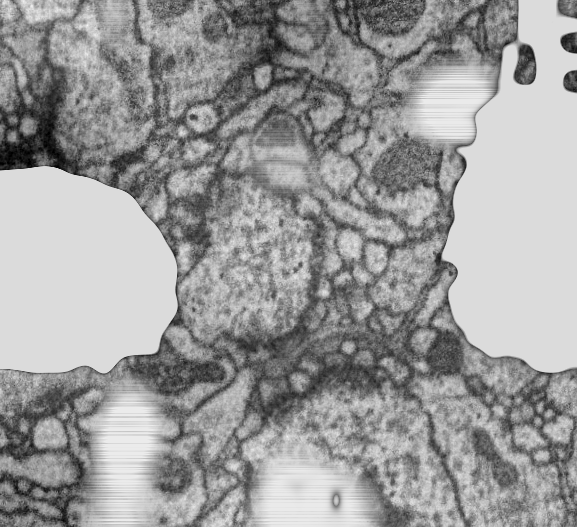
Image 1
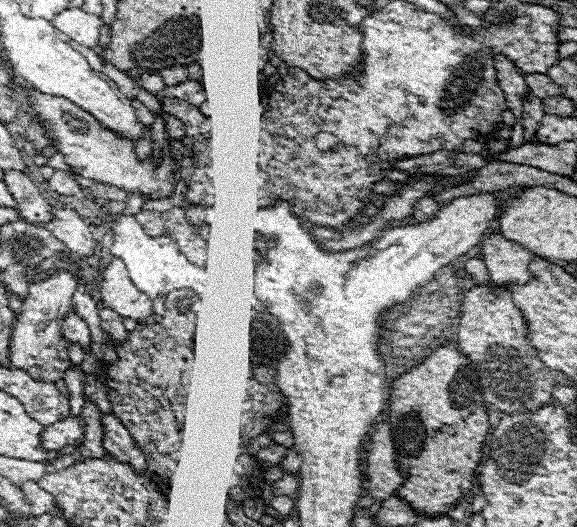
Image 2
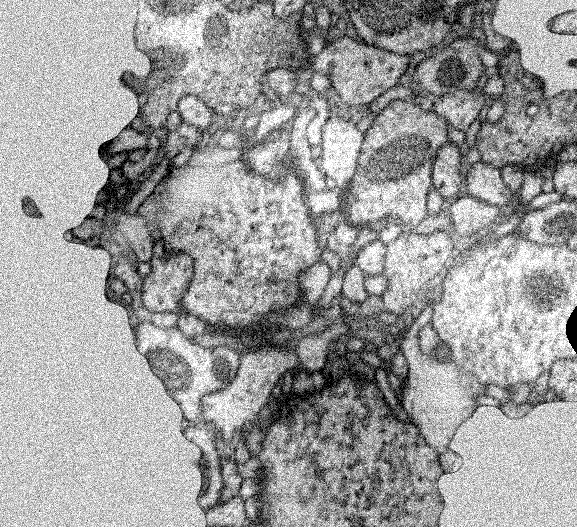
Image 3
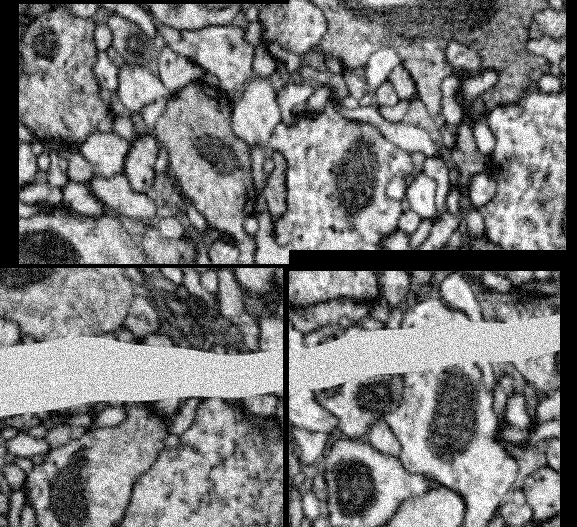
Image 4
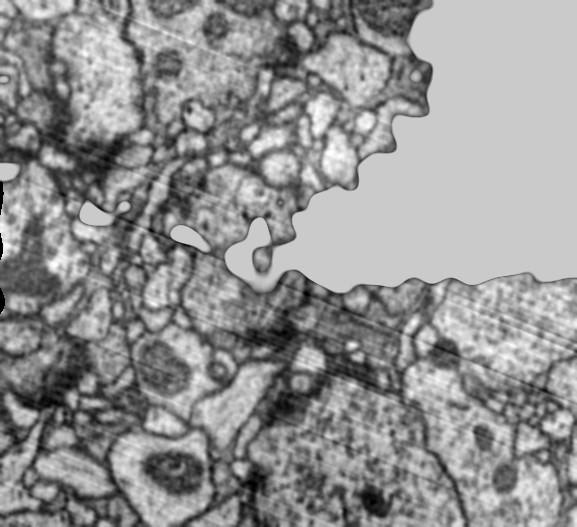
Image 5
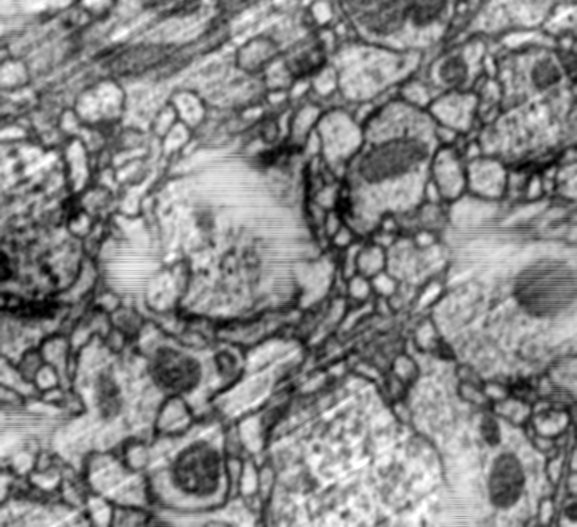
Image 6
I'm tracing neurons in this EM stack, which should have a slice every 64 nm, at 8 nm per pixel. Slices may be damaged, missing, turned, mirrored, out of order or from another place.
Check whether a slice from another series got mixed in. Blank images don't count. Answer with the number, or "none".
2

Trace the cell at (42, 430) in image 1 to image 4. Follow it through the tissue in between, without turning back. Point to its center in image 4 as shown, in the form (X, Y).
(446, 430)

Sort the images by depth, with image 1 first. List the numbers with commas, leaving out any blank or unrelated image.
1, 5, 3, 6, 4

